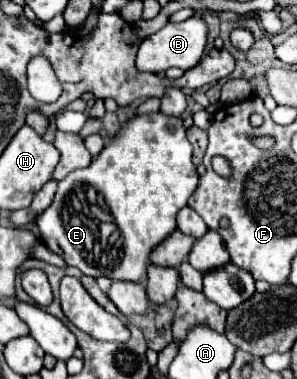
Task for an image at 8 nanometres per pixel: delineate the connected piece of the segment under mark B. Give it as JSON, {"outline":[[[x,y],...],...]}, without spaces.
{"outline":[[[188,18],[178,24],[168,22],[162,30],[148,36],[140,44],[140,50],[136,56],[136,68],[140,72],[150,72],[150,74],[164,74],[172,66],[190,70],[200,62],[204,46],[206,46],[206,22],[202,18]]]}

